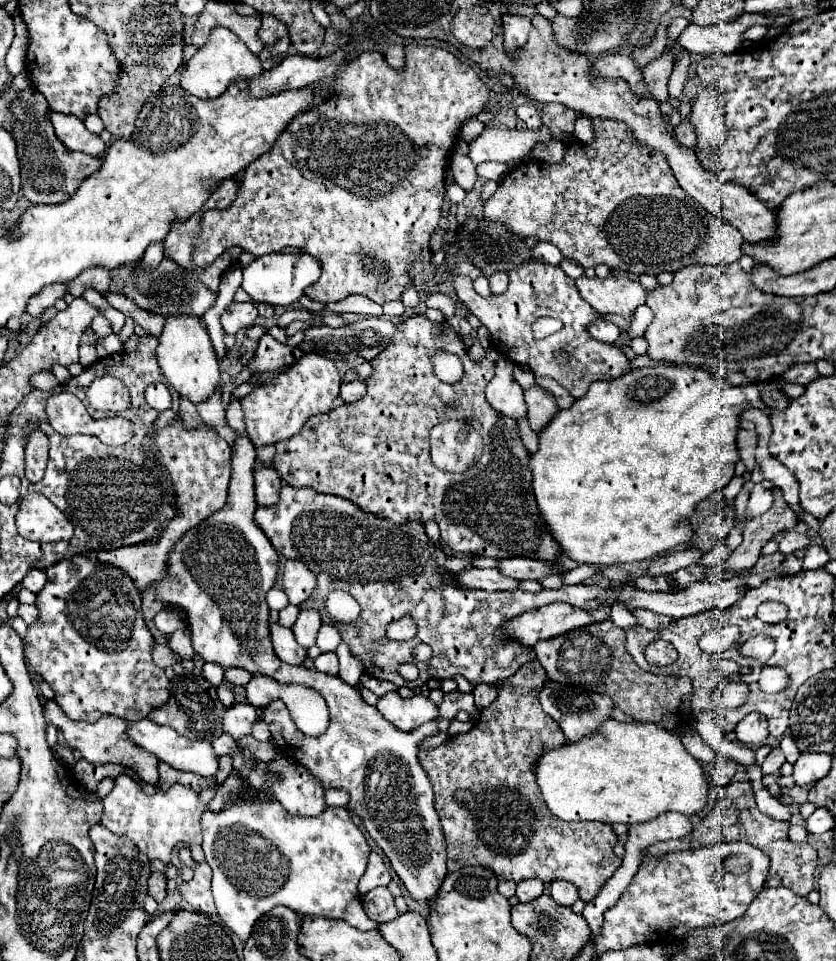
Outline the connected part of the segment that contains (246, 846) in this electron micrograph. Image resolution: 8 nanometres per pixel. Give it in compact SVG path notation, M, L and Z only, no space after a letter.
M245 797L227 801L221 813L205 811L201 817L201 829L205 863L213 869L213 897L217 913L243 941L251 935L253 923L275 905L285 905L299 915L343 919L361 931L379 927L379 923L367 917L357 891L357 883L367 867L369 845L345 807L327 807L319 817L295 817L277 801L267 803L259 797Z

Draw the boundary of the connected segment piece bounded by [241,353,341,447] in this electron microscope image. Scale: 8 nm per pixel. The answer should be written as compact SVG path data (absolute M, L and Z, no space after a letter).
M317 353L303 355L287 373L275 377L263 387L255 387L253 393L241 401L247 433L253 445L273 445L297 435L309 417L327 413L331 409L333 399L339 395L339 387L341 377L337 373L335 363Z

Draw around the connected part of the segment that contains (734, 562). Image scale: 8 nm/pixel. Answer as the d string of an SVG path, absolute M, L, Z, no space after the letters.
M774 488L773 493L775 503L769 511L745 523L743 541L727 561L725 579L735 581L735 575L739 575L745 569L751 569L757 563L763 545L771 540L773 535L786 529L795 529L797 515L787 507L778 488Z

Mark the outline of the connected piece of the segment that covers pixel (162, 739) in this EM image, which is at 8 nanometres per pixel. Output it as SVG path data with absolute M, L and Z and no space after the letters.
M141 719L141 721L137 721L137 723L129 723L127 733L129 733L129 737L131 737L137 745L141 745L143 749L155 753L163 763L171 765L173 769L191 771L191 773L197 773L197 775L201 775L201 777L213 777L213 775L217 773L219 755L215 753L213 747L211 747L211 743L207 740L189 741L187 737L177 735L175 729L155 725L155 723L151 723L149 719Z

